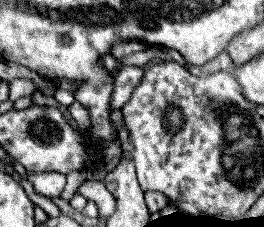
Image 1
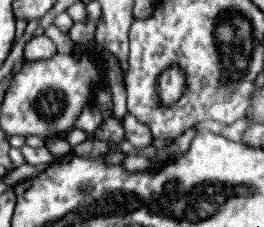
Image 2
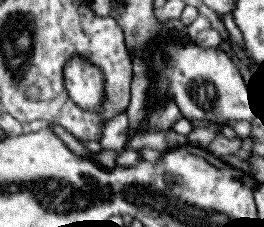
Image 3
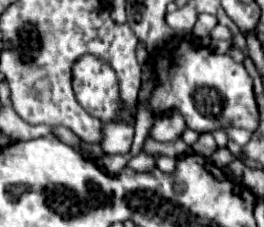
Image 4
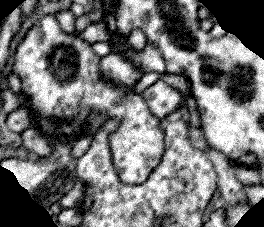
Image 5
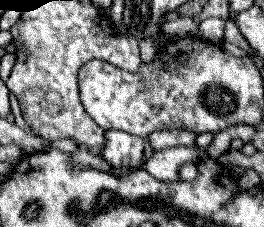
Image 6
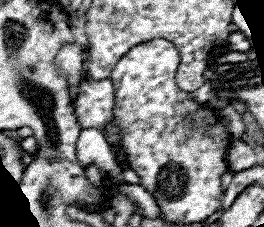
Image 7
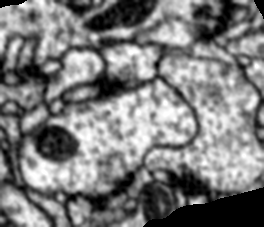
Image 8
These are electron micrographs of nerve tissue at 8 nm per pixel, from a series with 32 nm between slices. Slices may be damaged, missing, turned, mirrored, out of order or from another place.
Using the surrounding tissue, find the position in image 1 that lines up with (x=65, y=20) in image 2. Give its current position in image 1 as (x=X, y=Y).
(x=79, y=202)

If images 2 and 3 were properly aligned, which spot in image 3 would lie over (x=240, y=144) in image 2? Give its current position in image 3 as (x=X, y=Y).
(x=13, y=138)

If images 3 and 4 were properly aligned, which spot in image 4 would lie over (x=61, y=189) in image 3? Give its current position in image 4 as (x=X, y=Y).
(x=66, y=193)

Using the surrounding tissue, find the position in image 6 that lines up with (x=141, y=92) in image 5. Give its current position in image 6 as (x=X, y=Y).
(x=144, y=136)

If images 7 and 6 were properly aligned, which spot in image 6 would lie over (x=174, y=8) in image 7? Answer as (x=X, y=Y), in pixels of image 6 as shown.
(x=50, y=51)

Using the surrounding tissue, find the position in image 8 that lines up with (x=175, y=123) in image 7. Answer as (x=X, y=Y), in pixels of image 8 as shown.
(x=113, y=147)

